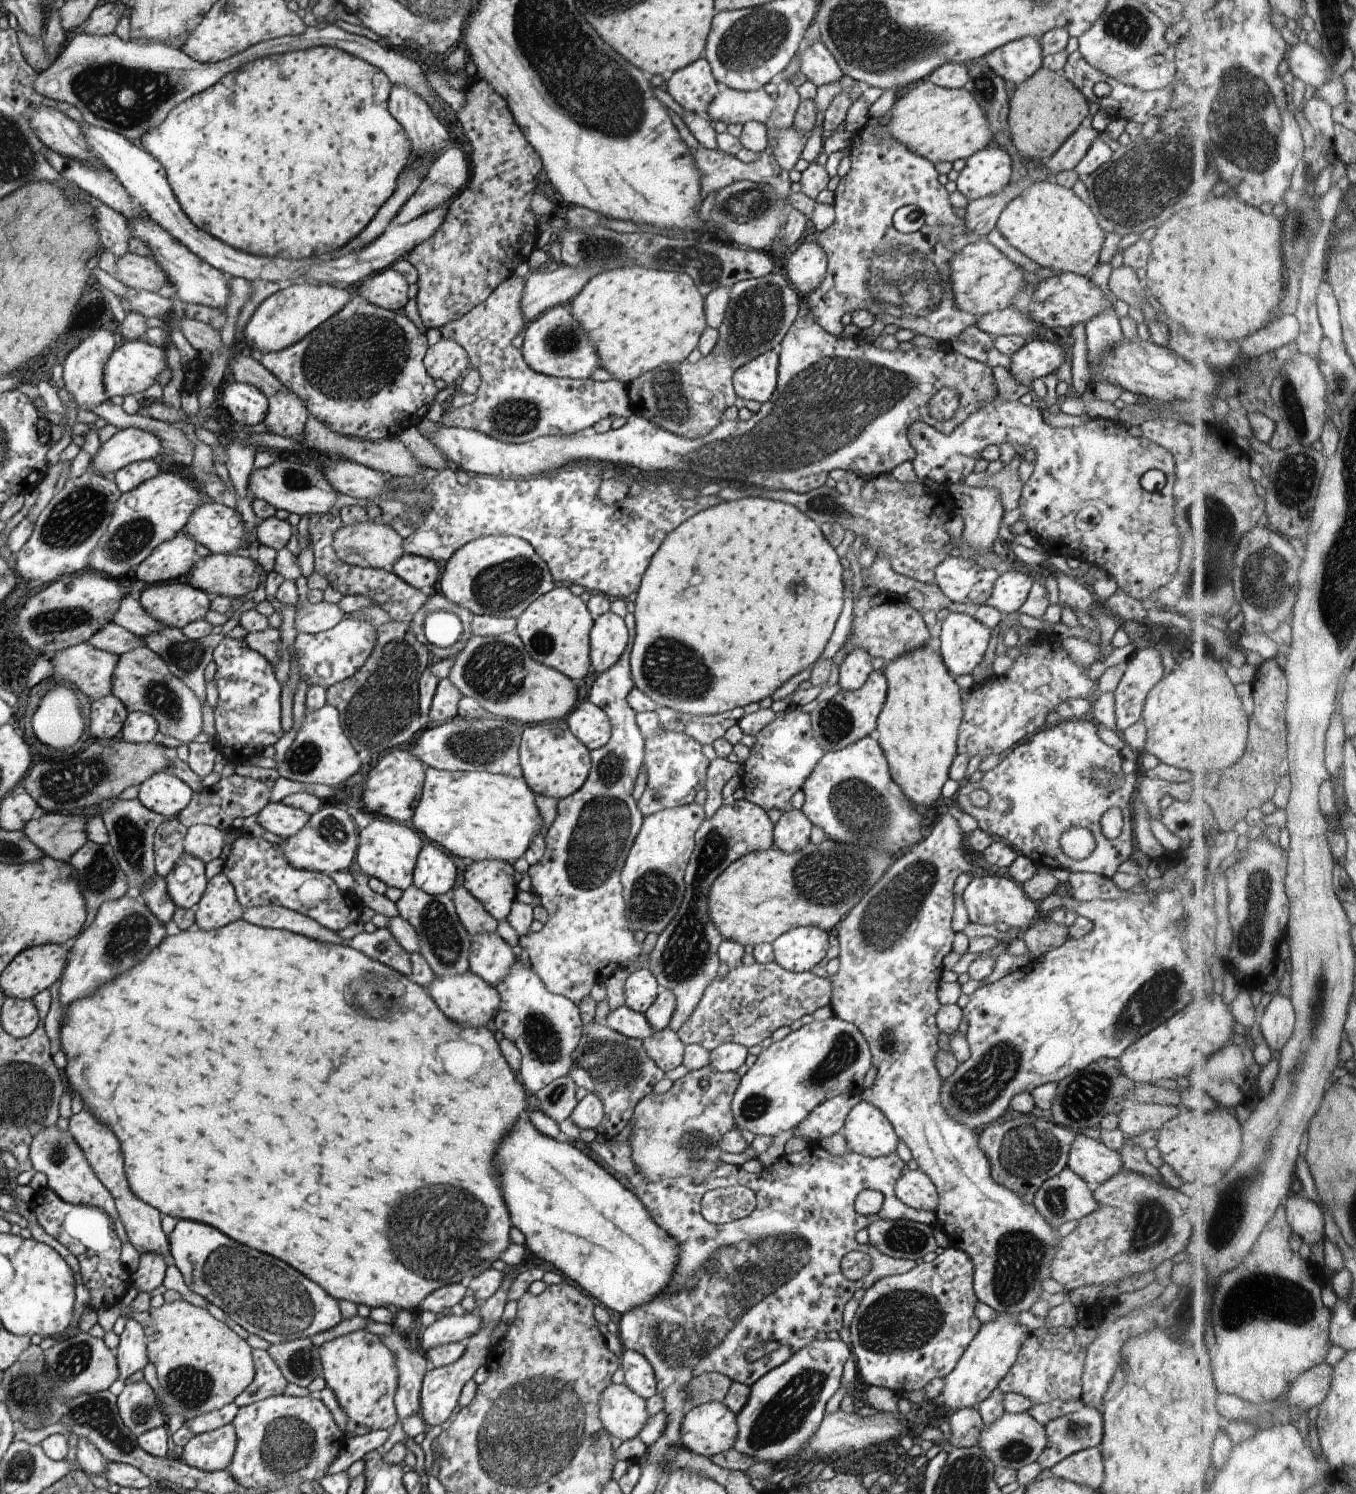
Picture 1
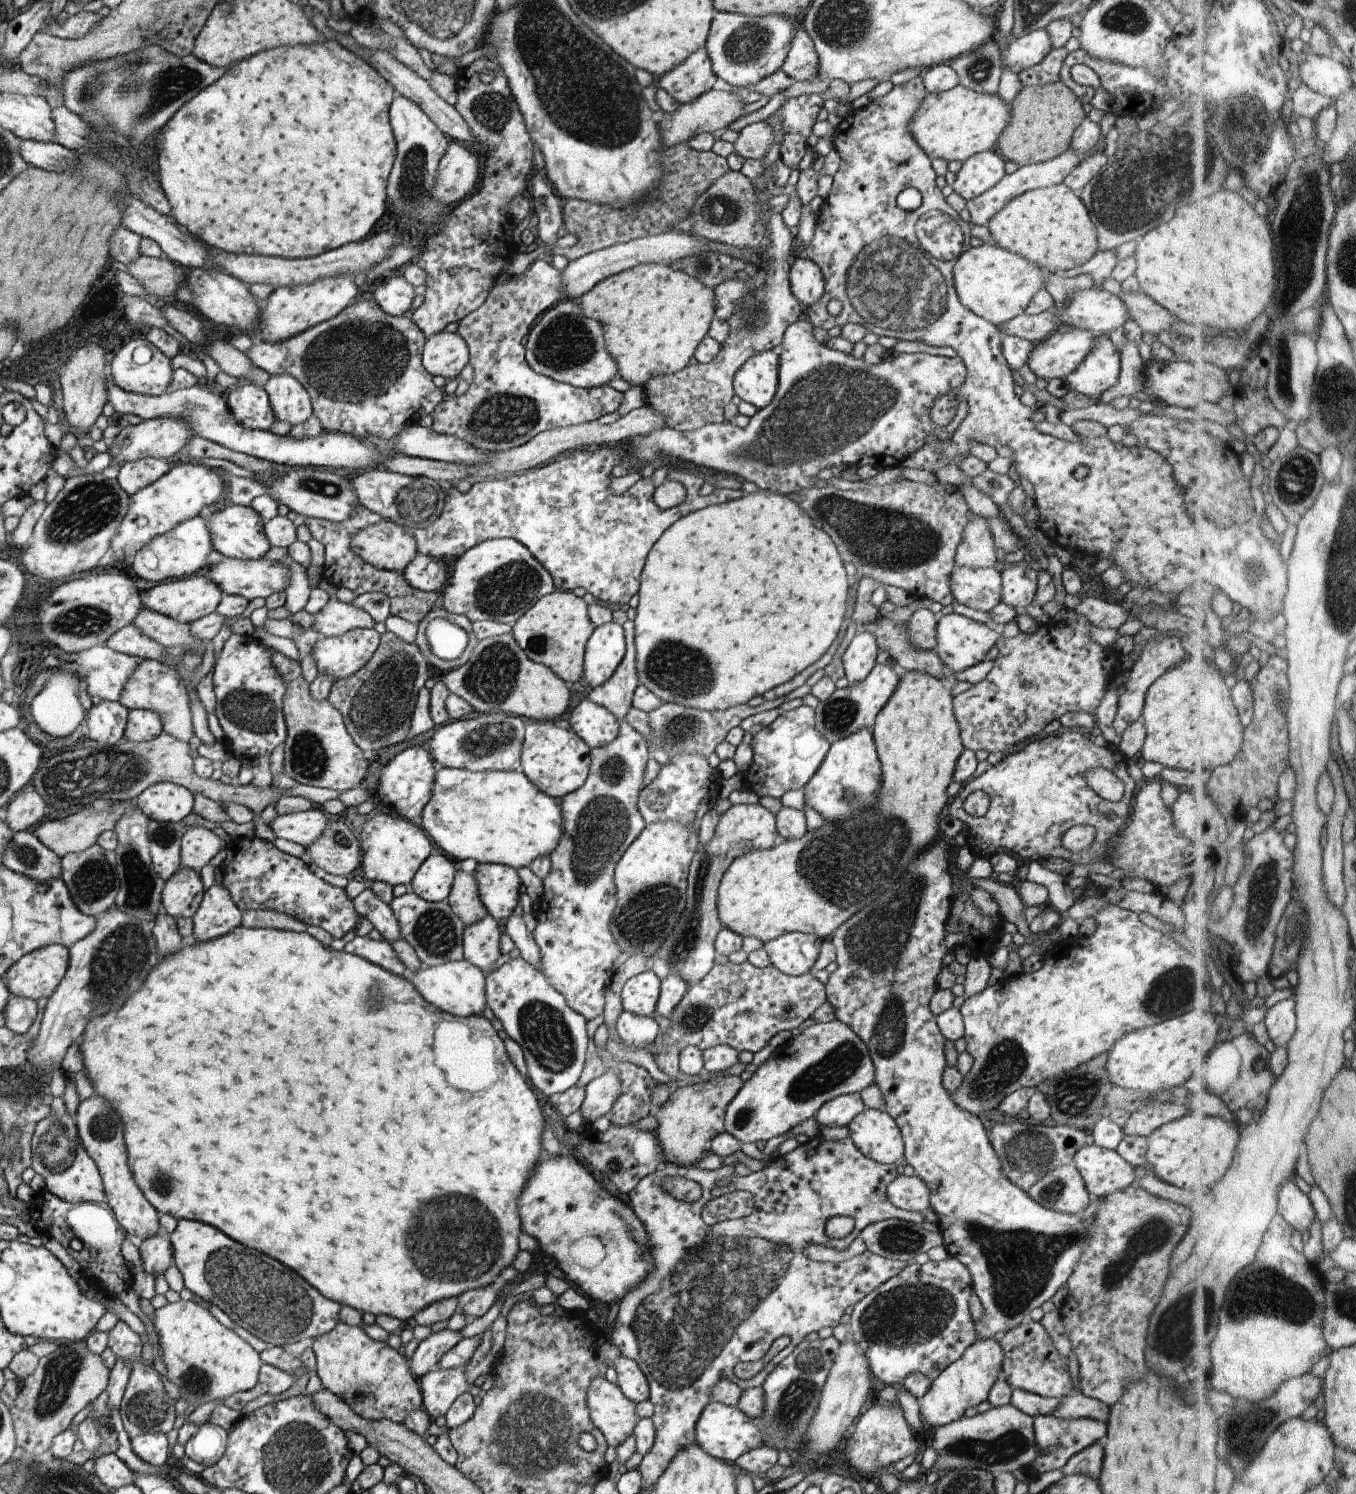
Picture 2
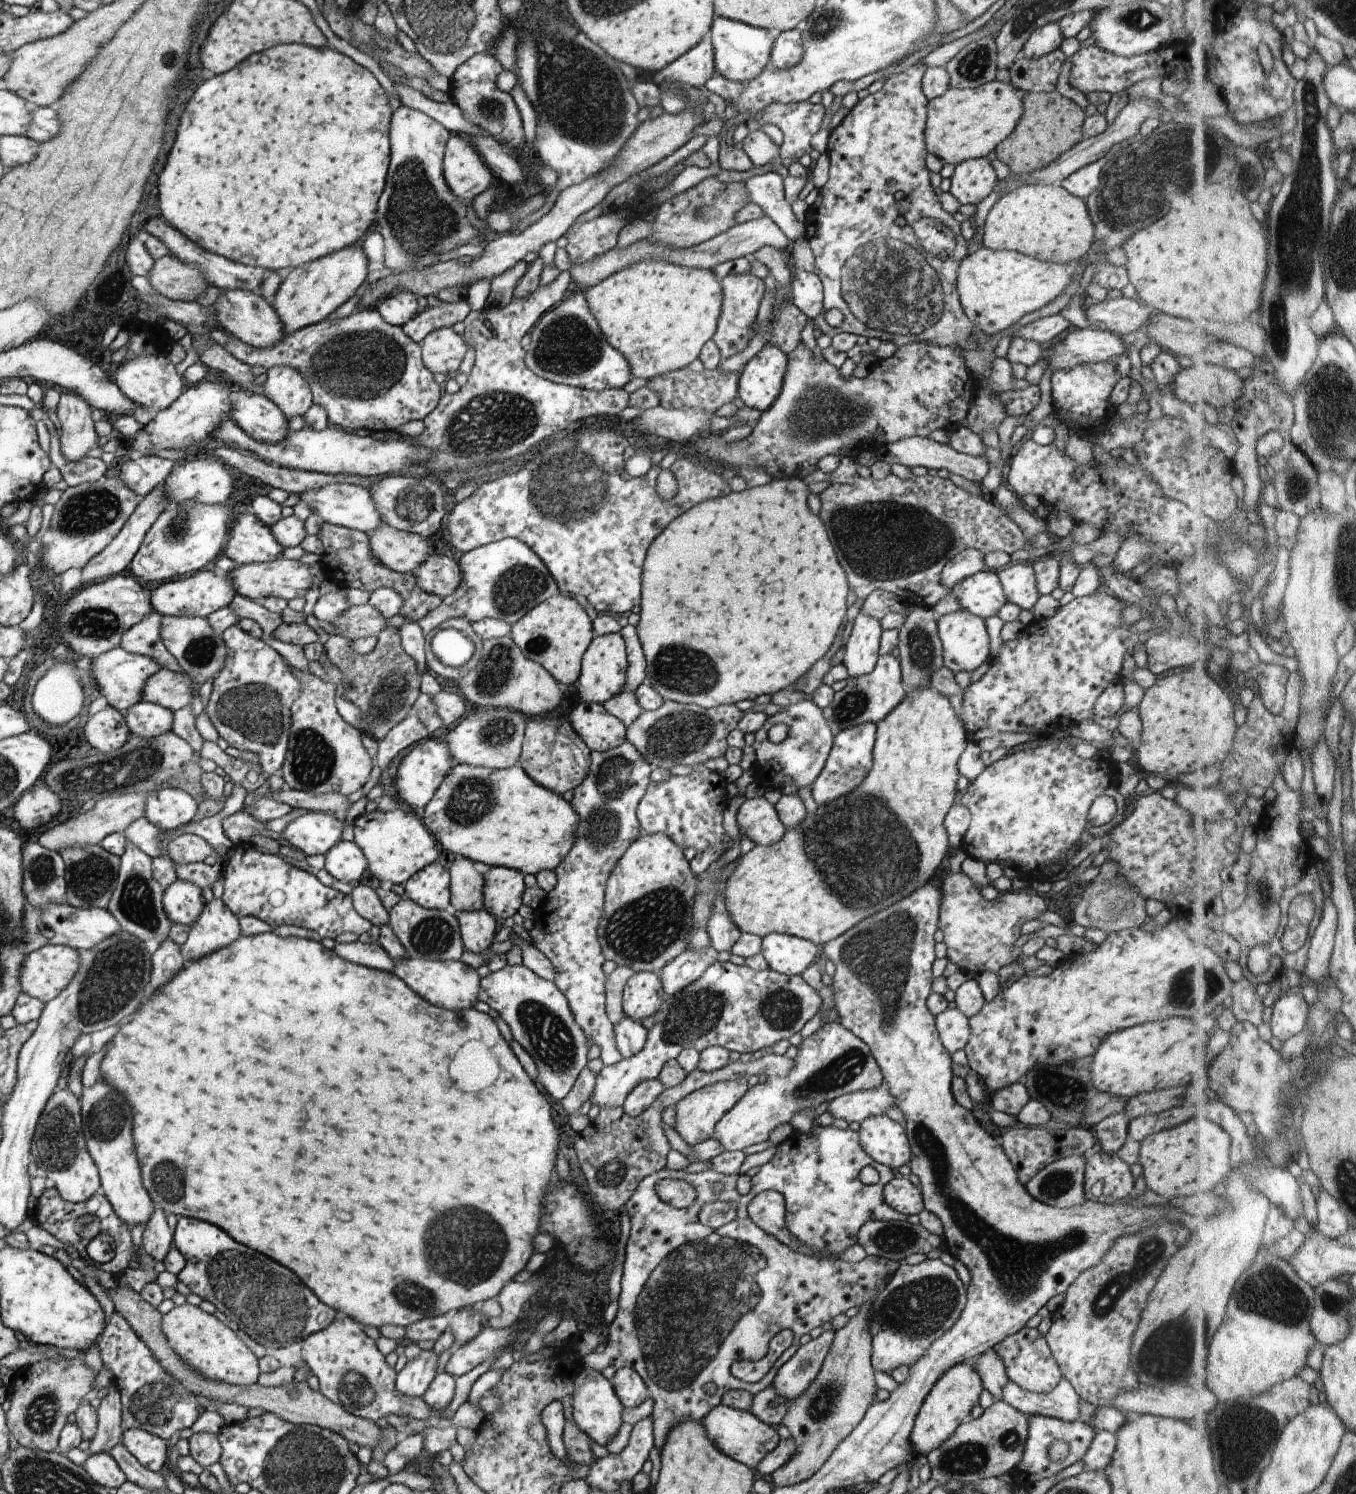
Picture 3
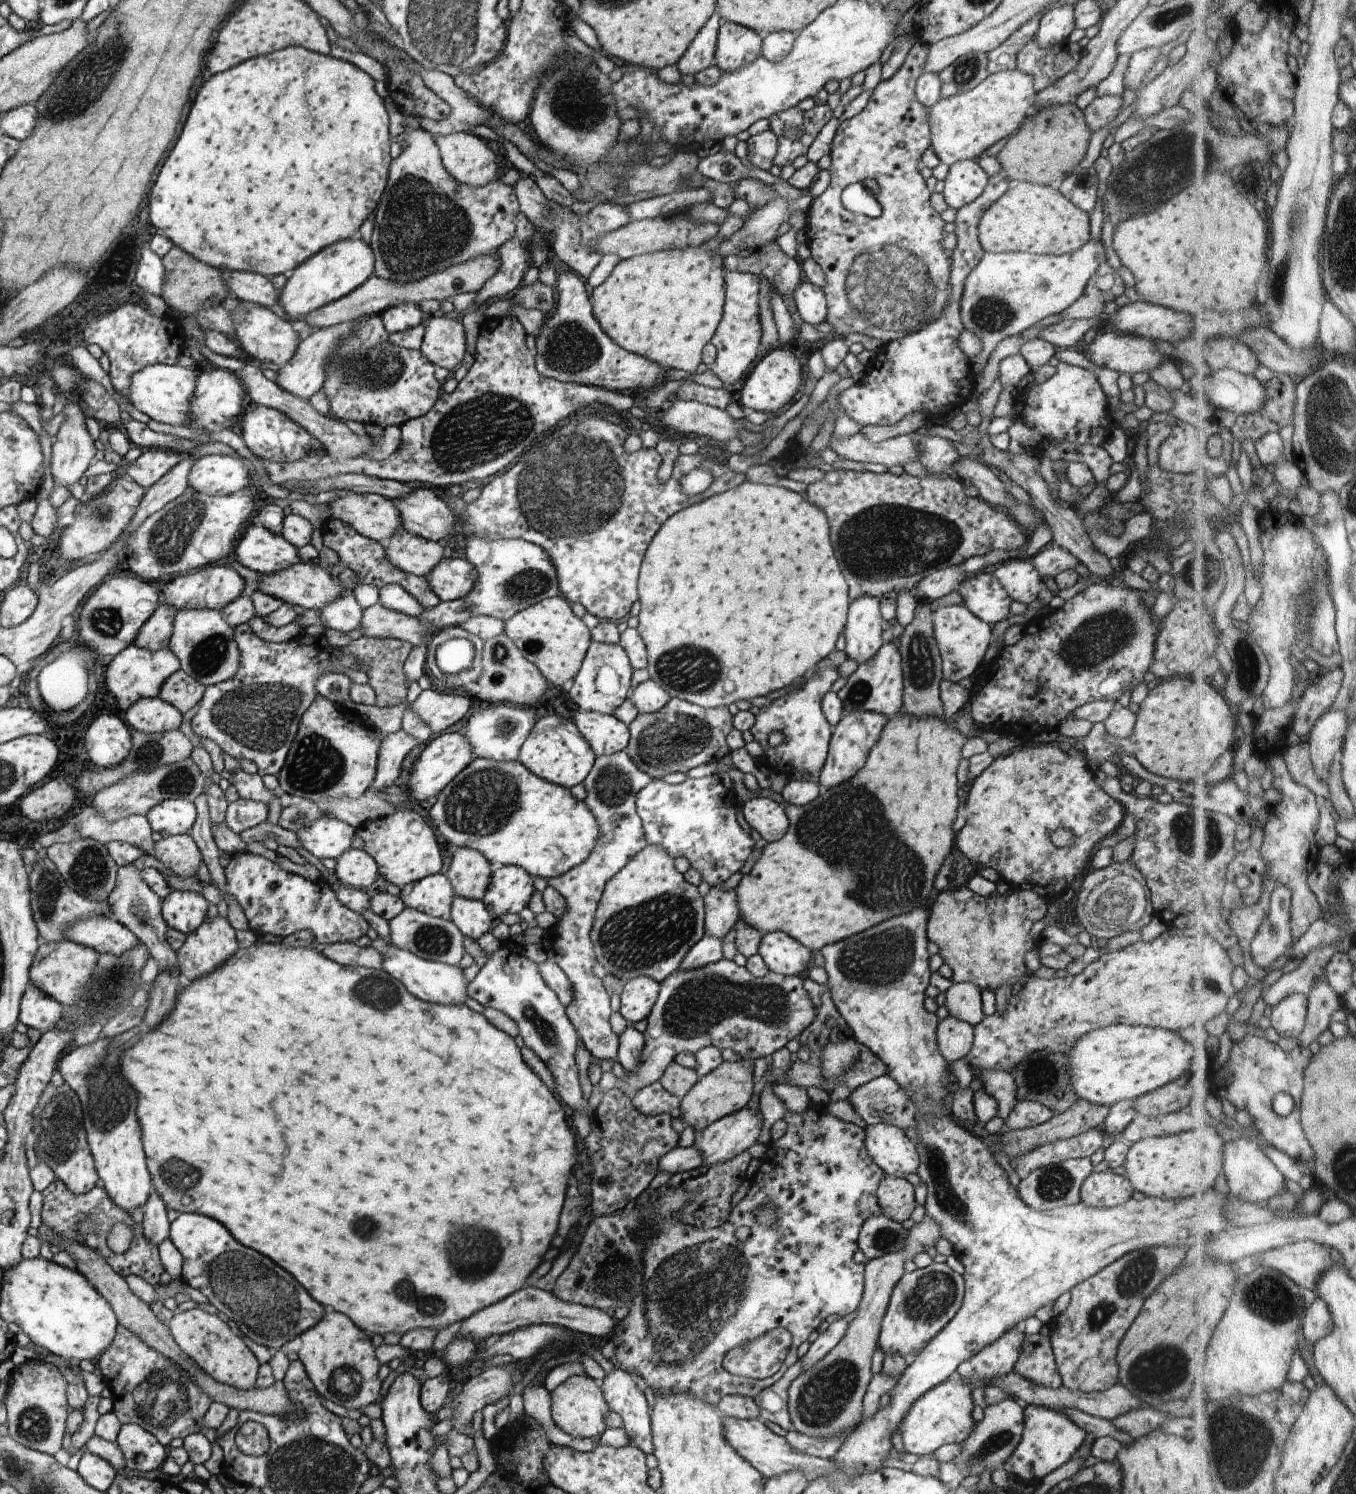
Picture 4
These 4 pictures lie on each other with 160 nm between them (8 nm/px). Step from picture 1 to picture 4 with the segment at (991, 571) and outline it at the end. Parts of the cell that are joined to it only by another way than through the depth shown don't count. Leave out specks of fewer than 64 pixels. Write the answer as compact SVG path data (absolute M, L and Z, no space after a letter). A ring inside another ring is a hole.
M978 571L962 581L958 590L962 604L978 618L993 626L1006 620L1013 600L990 571Z

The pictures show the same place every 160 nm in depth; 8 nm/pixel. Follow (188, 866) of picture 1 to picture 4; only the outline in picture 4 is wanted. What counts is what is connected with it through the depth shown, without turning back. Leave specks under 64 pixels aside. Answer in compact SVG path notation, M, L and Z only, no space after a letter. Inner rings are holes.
M175 890L161 902L161 913L169 927L185 935L194 933L206 921L208 902L195 891Z

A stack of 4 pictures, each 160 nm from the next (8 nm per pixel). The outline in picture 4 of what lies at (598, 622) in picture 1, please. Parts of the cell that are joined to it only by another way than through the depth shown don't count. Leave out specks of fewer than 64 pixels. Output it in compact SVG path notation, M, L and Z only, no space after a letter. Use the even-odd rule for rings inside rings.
M592 641L586 651L584 660L582 661L578 674L573 678L574 685L572 686L569 695L572 700L578 704L580 709L585 711L594 711L600 714L613 715L614 711L627 699L629 690L632 688L631 678L633 677L633 668L626 654L626 651L620 643L610 644L598 641Z

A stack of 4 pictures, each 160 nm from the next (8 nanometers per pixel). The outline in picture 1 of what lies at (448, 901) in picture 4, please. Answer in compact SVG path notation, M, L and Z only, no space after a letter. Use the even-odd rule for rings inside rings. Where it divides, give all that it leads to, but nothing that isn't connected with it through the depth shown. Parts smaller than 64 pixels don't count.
M425 841L413 872L413 885L424 893L437 897L446 895L454 888L456 878L458 868L452 858L444 854L438 846Z

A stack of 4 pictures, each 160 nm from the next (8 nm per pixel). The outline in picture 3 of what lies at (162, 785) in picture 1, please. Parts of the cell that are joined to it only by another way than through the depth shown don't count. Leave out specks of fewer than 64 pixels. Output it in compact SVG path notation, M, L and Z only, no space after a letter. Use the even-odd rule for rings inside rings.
M160 787L149 792L145 817L157 829L166 832L188 824L197 812L198 800L185 790Z

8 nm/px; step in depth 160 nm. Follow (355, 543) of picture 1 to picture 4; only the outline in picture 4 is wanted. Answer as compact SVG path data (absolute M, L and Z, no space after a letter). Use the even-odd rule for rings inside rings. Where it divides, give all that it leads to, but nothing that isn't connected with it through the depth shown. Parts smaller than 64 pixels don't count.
M406 530L385 541L388 560L404 572L425 577L444 558L438 541L431 541Z

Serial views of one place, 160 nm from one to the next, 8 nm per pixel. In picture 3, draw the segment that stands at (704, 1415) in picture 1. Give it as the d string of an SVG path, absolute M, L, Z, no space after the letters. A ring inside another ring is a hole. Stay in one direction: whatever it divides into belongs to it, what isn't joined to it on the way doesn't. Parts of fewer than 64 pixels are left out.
M722 1403L710 1409L710 1412L703 1418L702 1424L707 1437L720 1452L736 1459L738 1462L744 1463L753 1470L771 1450L777 1447L781 1440L775 1427L765 1425L750 1410L738 1410Z

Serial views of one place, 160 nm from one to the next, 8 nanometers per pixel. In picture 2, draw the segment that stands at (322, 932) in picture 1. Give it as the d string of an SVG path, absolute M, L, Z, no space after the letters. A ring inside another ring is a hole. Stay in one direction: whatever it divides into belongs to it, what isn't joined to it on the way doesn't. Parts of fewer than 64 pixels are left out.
M256 909L243 913L241 925L248 928L296 930L305 933L307 924L292 915L274 909Z

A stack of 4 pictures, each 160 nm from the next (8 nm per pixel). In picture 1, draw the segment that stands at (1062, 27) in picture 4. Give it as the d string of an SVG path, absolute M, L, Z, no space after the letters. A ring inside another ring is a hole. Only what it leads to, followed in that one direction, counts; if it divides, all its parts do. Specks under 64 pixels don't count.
M1024 37L990 52L980 62L994 70L1005 83L1017 85L1043 66L1043 57L1039 39Z

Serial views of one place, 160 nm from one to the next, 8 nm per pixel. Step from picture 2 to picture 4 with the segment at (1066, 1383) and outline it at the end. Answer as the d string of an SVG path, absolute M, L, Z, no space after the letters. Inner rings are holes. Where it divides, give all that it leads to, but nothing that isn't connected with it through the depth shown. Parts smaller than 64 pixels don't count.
M1040 1333L1025 1335L1013 1372L1046 1388L1062 1387L1050 1337Z

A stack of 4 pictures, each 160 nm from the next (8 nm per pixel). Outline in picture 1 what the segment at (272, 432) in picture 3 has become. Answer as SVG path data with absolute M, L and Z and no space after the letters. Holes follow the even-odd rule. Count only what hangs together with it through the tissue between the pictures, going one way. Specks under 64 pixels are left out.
M247 383L230 384L222 392L222 405L231 423L237 427L264 422L270 412L270 400L258 387Z

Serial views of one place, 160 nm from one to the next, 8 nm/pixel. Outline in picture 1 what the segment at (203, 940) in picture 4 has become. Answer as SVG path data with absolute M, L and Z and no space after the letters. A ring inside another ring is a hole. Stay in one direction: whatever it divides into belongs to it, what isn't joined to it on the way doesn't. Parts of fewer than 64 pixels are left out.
M223 873L212 878L207 893L194 909L196 926L208 932L239 921L246 910L240 906L234 884Z

